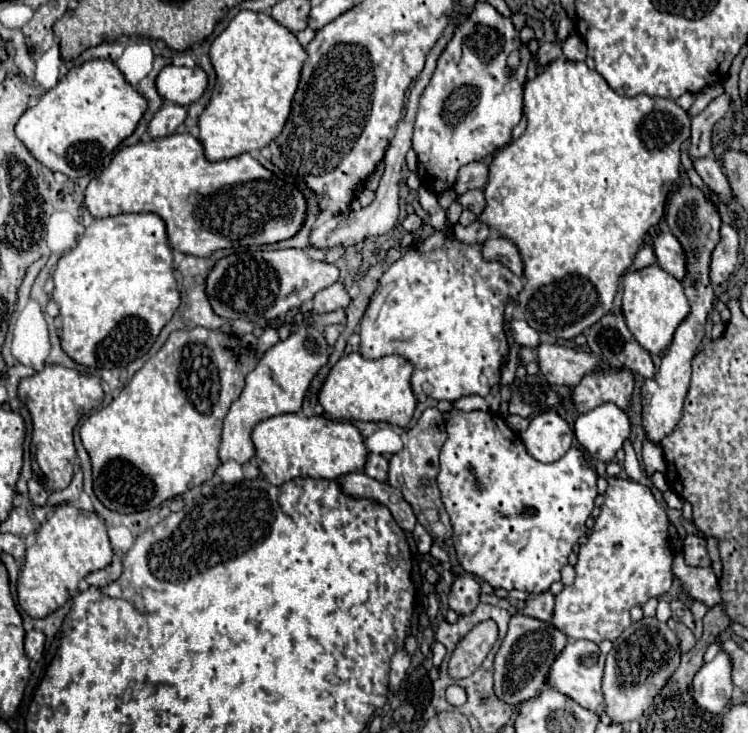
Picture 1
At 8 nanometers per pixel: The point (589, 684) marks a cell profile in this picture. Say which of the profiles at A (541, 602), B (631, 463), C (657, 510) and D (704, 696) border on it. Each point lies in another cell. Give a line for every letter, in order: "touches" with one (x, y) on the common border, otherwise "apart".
A: apart
B: apart
C: touches (584, 638)
D: apart

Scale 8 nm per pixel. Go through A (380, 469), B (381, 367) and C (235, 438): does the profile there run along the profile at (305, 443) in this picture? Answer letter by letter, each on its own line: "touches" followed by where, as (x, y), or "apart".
A: touches (364, 461)
B: touches (338, 419)
C: touches (263, 420)

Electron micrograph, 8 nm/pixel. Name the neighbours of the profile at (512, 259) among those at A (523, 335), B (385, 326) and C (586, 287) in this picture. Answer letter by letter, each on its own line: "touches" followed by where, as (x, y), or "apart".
A: apart
B: touches (499, 262)
C: touches (517, 250)

